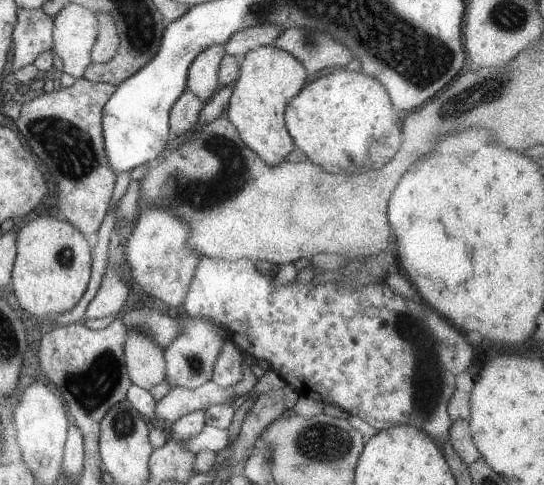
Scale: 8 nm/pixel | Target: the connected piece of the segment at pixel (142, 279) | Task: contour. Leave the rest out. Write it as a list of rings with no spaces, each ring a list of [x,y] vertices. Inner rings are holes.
[[[146,203],[141,205],[136,218],[136,225],[123,247],[130,275],[146,295],[170,307],[177,307],[184,301],[194,269],[200,261],[200,257],[186,243],[190,229],[170,211]]]

